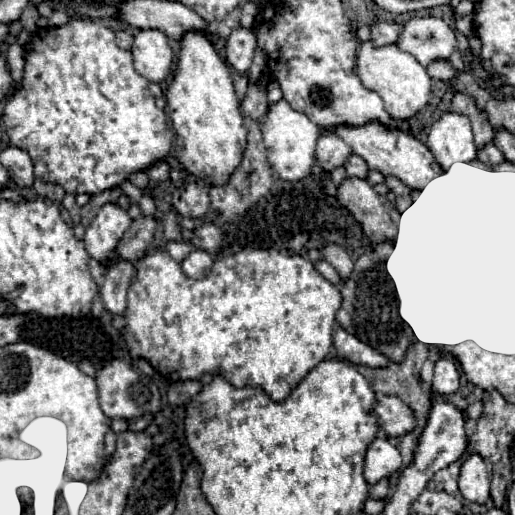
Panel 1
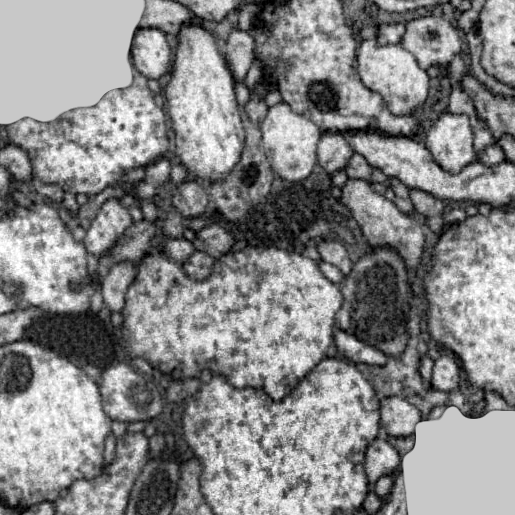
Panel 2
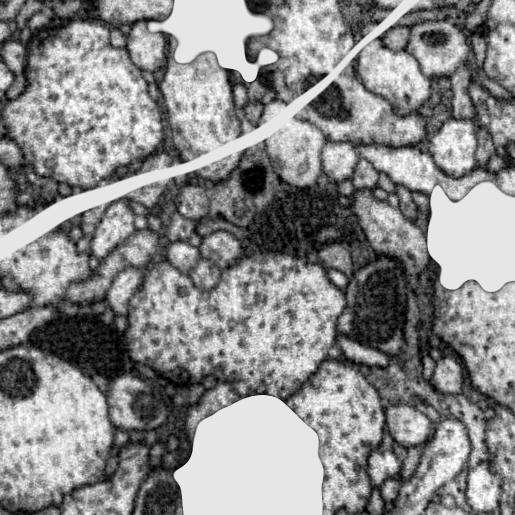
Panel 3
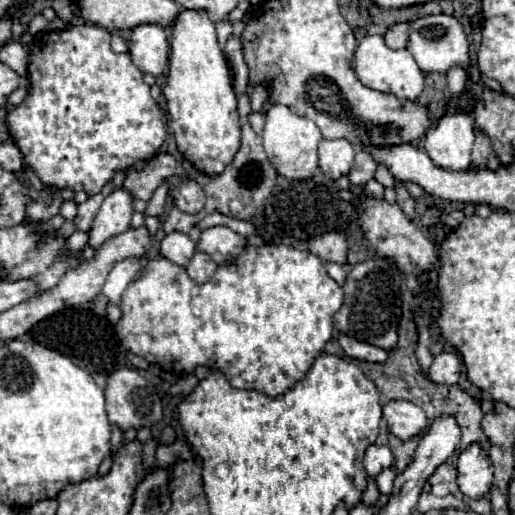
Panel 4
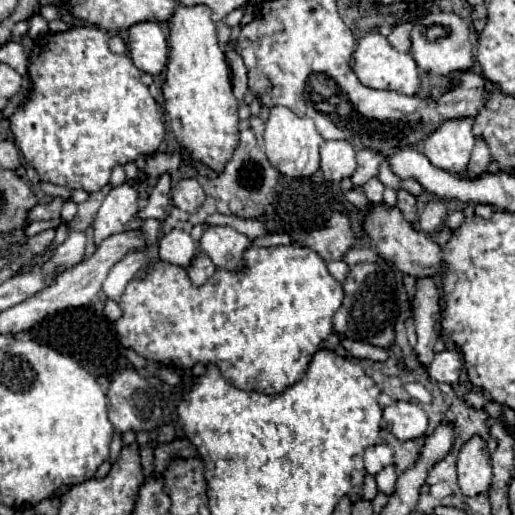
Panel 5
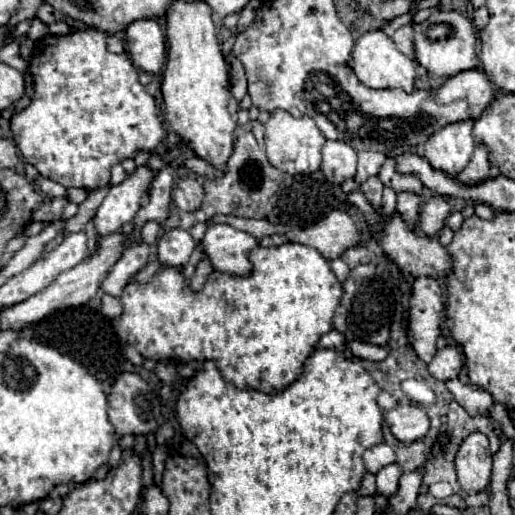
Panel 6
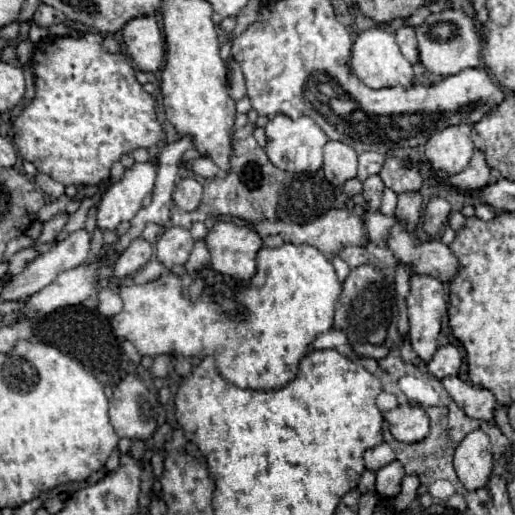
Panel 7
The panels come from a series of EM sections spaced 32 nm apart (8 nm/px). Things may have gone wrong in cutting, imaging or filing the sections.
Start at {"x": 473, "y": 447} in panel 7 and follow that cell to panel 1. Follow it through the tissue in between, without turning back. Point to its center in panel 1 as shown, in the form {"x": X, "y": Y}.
{"x": 475, "y": 478}

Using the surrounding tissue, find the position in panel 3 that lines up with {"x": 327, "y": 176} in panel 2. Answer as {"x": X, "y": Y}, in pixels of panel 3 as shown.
{"x": 332, "y": 183}

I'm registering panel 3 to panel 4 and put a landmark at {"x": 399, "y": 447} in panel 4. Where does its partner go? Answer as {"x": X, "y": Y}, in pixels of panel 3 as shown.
{"x": 404, "y": 455}

